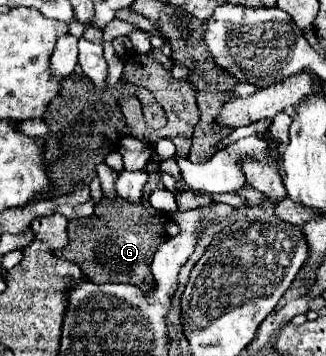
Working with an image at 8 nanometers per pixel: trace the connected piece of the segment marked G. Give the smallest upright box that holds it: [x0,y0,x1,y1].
[53,198,169,292]

